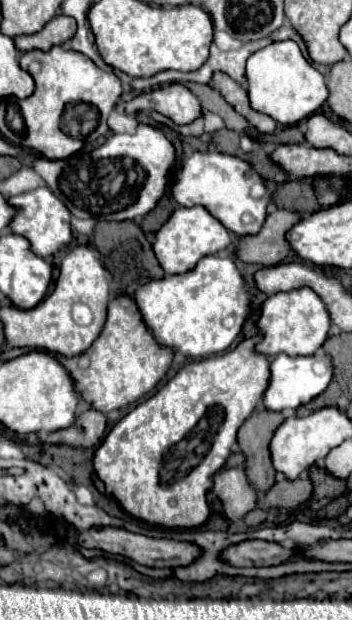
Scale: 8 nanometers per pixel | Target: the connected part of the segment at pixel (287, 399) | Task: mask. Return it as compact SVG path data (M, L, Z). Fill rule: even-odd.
M316 351L314 355L308 357L290 357L282 353L270 361L270 381L264 391L262 403L268 411L296 409L318 397L328 387L330 379L332 379L332 361L324 351Z

